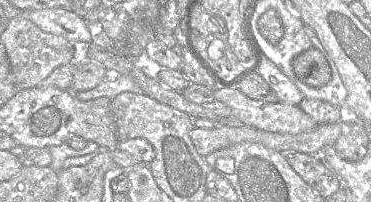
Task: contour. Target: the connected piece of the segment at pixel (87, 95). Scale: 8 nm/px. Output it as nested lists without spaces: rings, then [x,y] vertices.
[[[107,71],[107,77],[95,88],[88,91],[75,93],[80,101],[89,101],[101,97],[107,97],[111,101],[122,92],[143,94],[141,88],[129,75],[122,75],[115,71]]]

